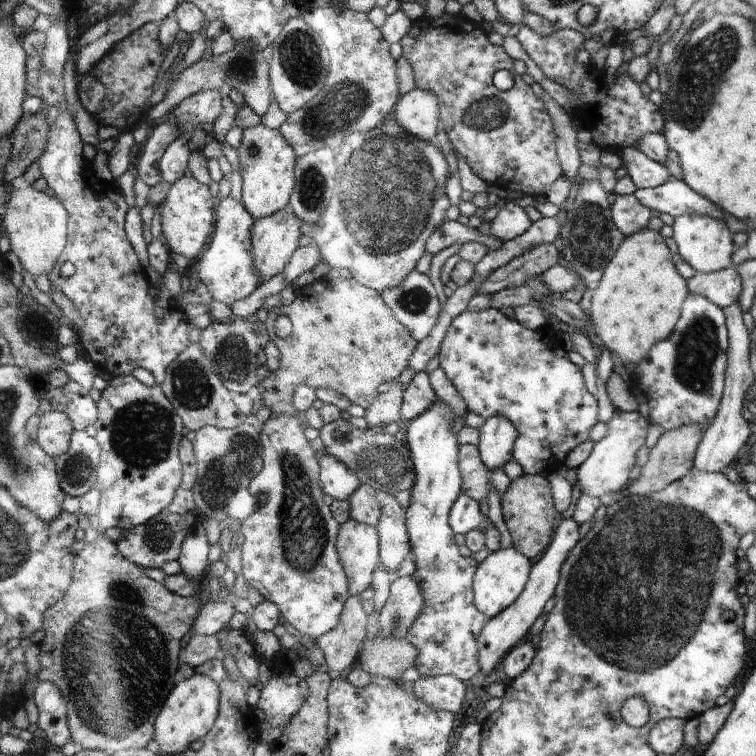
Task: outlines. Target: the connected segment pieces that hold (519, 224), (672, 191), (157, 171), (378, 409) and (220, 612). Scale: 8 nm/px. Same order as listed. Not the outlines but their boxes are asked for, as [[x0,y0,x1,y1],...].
[[491,200,533,242],[633,178,723,220],[137,122,181,188],[365,382,403,430],[195,576,251,636]]

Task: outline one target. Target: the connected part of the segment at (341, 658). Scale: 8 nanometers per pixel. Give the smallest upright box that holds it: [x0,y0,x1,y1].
[317,596,365,678]

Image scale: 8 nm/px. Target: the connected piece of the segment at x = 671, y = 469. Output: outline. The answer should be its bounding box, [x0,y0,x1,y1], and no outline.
[627,424,705,496]

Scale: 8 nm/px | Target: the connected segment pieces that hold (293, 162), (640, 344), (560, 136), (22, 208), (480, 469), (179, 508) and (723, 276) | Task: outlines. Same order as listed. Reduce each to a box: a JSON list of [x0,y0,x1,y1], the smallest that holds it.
[[237,126,297,220],[589,228,687,364],[531,84,581,182],[3,186,69,274],[459,446,491,504],[117,440,199,568],[689,268,741,310]]

